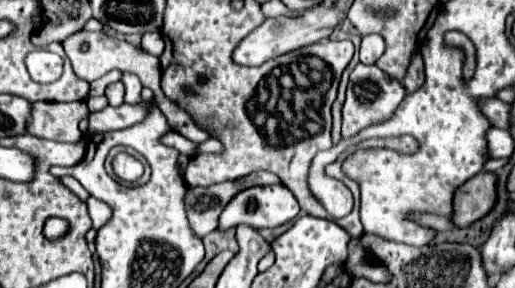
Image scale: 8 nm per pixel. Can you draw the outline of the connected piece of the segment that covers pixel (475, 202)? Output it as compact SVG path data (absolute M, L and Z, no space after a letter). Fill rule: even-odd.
M480 172L462 184L454 194L452 222L458 228L482 220L496 204L496 174Z

